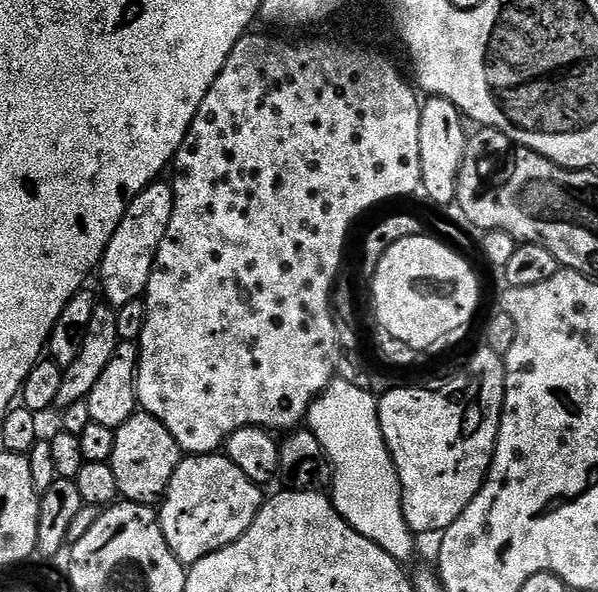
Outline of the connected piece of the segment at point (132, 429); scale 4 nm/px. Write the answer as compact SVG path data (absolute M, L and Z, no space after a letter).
M143 412L133 414L130 420L126 420L126 424L122 424L116 430L114 456L110 463L114 468L114 477L118 479L120 498L129 502L159 503L163 499L164 493L168 491L168 485L178 468L181 457L180 445L174 440L174 436L170 436L170 432L157 418Z

